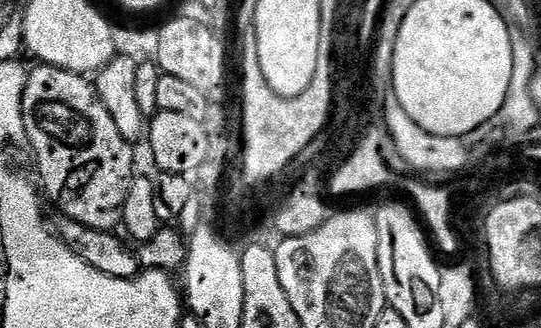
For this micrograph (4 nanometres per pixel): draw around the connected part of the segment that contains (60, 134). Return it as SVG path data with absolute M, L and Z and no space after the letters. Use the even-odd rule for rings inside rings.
M38 65L35 66L35 71L31 70L26 77L26 88L24 89L24 93L22 94L22 116L24 117L24 125L26 126L26 133L25 133L25 140L30 141L30 147L34 150L34 155L38 158L38 175L42 178L41 186L44 188L46 186L45 194L48 196L50 194L50 199L54 203L58 203L58 207L62 210L61 214L65 216L67 219L75 219L76 221L80 221L84 225L88 225L92 229L96 229L97 231L114 231L115 228L119 226L122 222L122 206L124 205L124 201L128 197L128 189L130 188L131 183L134 182L136 178L136 172L134 172L134 151L132 148L131 140L125 139L124 137L120 137L120 129L116 129L116 121L112 121L112 117L108 113L108 109L104 109L104 105L100 101L100 97L98 96L98 89L97 86L87 76L85 75L78 75L75 71L65 71L64 69L60 69L59 67L47 67L45 65Z

